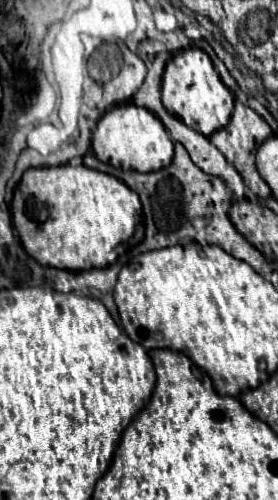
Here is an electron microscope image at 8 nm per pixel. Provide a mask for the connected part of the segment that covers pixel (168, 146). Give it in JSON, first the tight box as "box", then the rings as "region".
{"box":[91,104,174,172],"region":[[[121,104],[111,108],[97,124],[93,132],[91,148],[101,162],[121,166],[121,170],[137,170],[137,172],[155,172],[159,168],[167,168],[174,155],[173,142],[168,130],[161,120],[135,104]]]}

